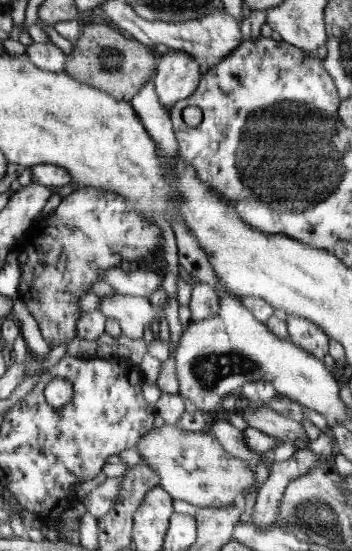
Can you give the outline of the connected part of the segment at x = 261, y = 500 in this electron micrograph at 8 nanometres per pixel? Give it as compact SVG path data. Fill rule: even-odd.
M309 447L305 450L298 450L294 452L294 454L285 461L281 462L273 462L271 464L271 469L269 470L269 476L259 488L259 492L256 498L256 503L254 507L254 511L252 514L251 521L254 525L257 525L257 528L273 528L276 526L275 521L277 520L277 511L280 507L281 497L283 496L284 490L286 486L291 482L294 481L297 477L302 477L302 475L308 473L311 469L314 469L316 465L318 465L319 458L325 457L318 457L314 451L312 451Z

